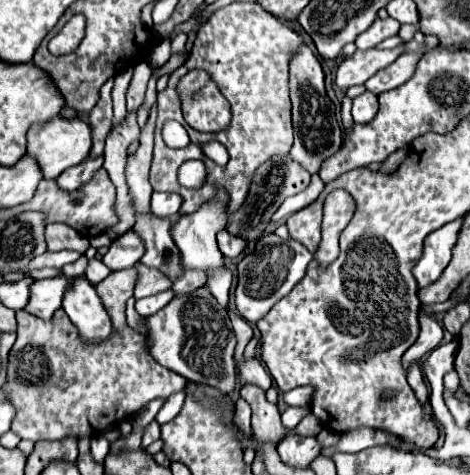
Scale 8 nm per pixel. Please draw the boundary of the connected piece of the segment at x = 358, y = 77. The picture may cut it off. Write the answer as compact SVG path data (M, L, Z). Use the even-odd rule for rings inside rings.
M405 43L397 45L395 49L367 49L367 51L355 51L353 57L347 57L339 69L337 69L337 79L335 83L341 89L349 89L353 85L363 85L369 77L373 77L379 69L387 67L391 61L395 61L401 53L405 51Z

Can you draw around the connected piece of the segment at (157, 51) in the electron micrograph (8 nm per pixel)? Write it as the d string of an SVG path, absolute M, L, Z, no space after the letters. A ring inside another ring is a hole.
M161 39L161 43L157 43L157 47L153 47L151 51L151 63L161 67L169 61L171 57L171 39Z

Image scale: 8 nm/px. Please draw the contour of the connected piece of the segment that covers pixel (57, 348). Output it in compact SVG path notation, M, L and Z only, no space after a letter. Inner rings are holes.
M131 267L109 273L95 287L111 321L115 321L109 343L101 343L101 347L81 347L77 329L69 323L63 309L55 311L49 321L17 311L17 341L13 355L9 353L7 383L1 387L17 411L11 423L13 433L29 441L97 437L105 427L119 429L119 425L129 421L129 415L145 407L145 403L169 399L173 393L185 389L187 379L161 367L145 345L147 337L127 325L125 305L127 299L133 297L135 279L137 273Z

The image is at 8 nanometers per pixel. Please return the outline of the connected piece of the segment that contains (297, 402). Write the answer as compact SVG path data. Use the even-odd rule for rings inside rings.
M297 387L289 393L285 393L285 403L287 405L295 405L295 407L309 407L311 405L311 389L309 387Z

